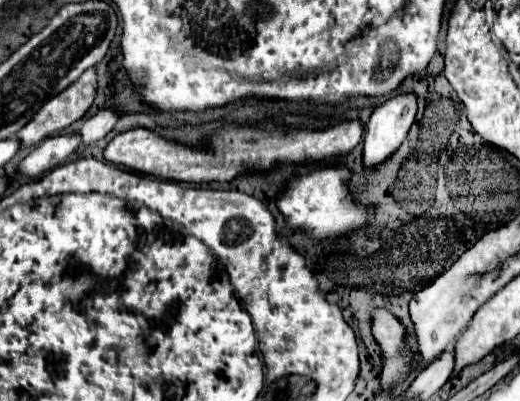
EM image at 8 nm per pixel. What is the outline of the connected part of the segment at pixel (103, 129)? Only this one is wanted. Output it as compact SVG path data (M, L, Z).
M102 109L98 111L96 115L92 115L80 129L80 137L82 137L82 145L88 145L94 143L94 141L100 141L102 137L106 137L112 127L116 125L118 121L118 115L116 111L112 109Z

